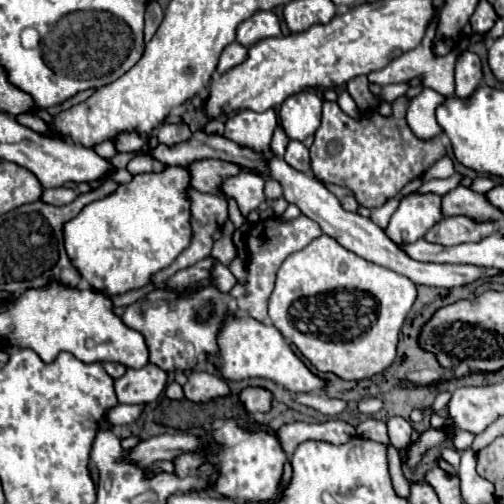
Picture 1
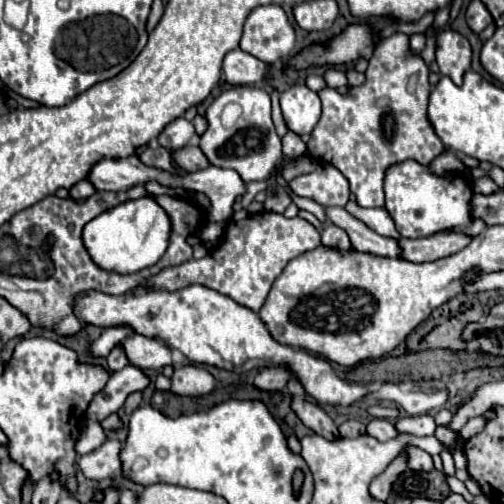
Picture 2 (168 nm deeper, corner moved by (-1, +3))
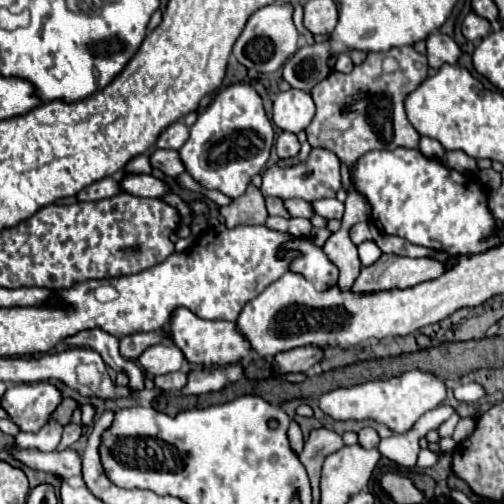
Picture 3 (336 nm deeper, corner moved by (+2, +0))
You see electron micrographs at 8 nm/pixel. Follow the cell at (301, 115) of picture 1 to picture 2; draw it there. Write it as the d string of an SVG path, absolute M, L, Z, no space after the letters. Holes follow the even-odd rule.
M293 85L281 93L281 111L287 127L305 135L311 133L321 117L321 99L307 85Z

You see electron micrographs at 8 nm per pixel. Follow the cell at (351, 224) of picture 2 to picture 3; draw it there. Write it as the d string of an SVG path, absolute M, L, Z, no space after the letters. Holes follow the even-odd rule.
M290 198L290 200L284 200L284 208L288 210L290 216L302 216L302 218L310 218L314 216L310 204L306 200L298 200L298 198Z

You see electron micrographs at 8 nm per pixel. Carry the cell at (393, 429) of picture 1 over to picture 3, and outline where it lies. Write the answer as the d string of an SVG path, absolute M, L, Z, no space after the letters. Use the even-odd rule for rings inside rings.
M362 428L362 430L358 432L358 444L360 444L362 448L376 448L378 442L380 442L380 436L376 434L374 428Z

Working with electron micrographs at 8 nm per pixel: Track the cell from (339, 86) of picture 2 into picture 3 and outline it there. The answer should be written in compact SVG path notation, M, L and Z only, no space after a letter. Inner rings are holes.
M297 5L294 6L294 12L293 12L293 22L299 32L302 32L304 36L306 36L307 42L314 42L314 38L312 38L312 34L304 27L303 23L303 15L304 15L304 9L303 6Z

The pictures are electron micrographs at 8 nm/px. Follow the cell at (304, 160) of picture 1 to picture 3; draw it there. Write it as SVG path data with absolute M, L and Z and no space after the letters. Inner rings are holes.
M282 132L276 140L276 152L280 158L292 158L300 152L300 142L296 138L296 134L292 132Z

